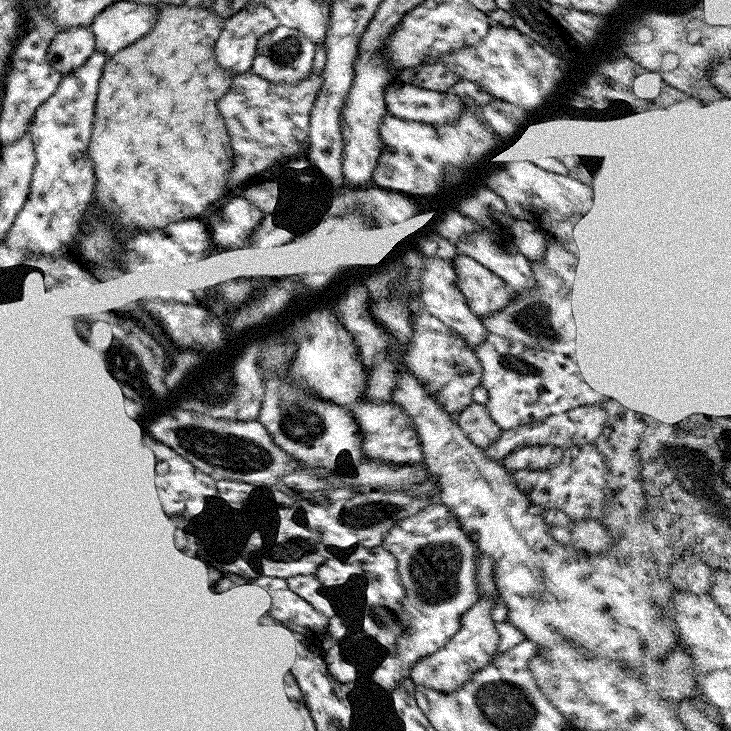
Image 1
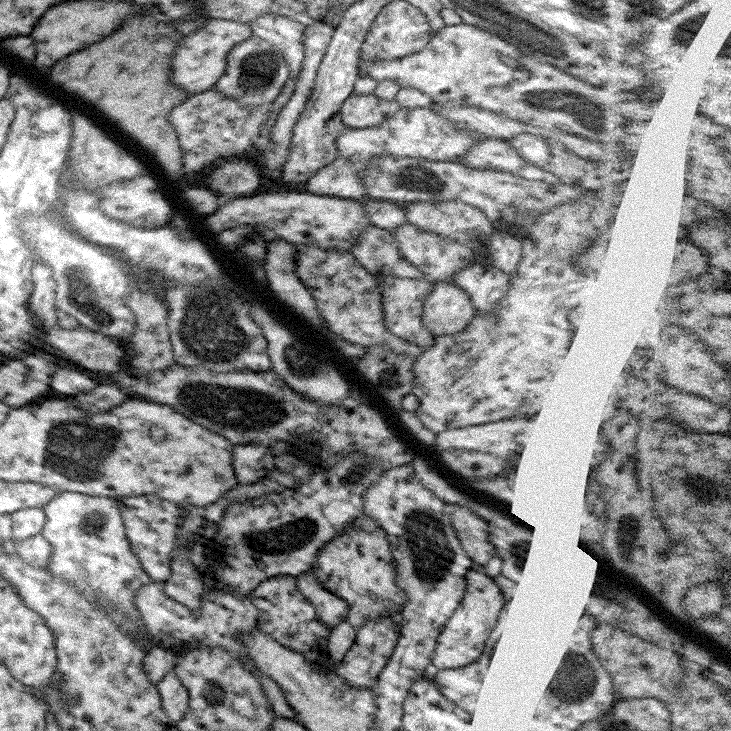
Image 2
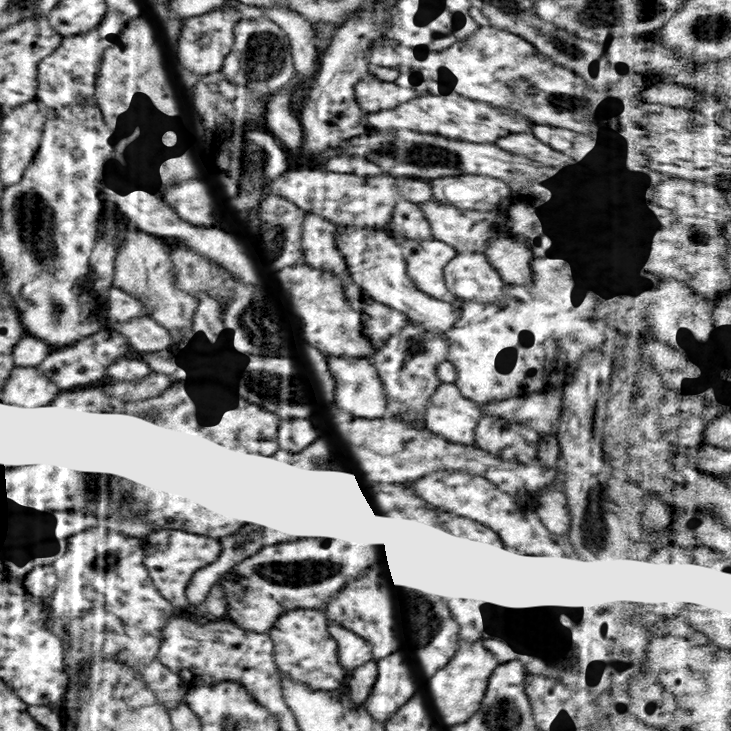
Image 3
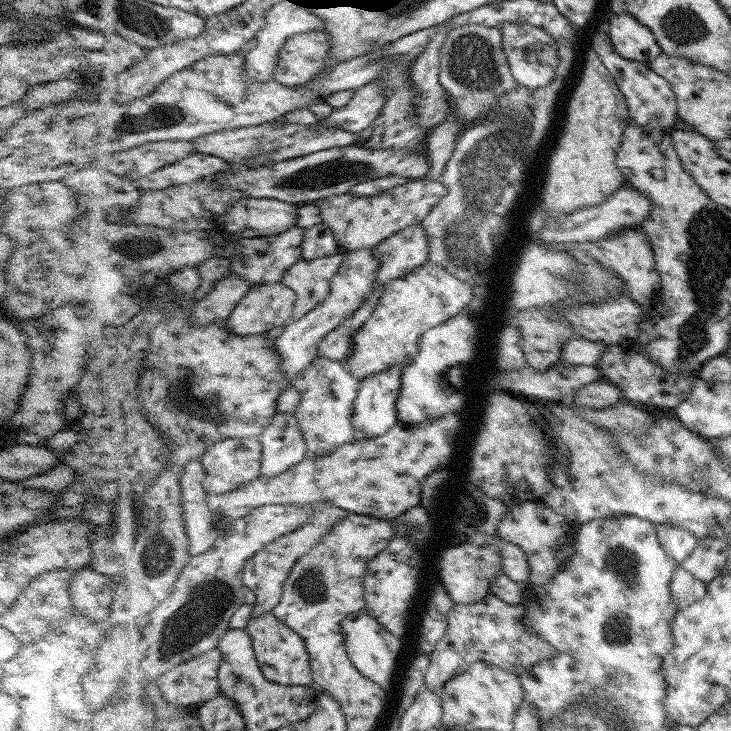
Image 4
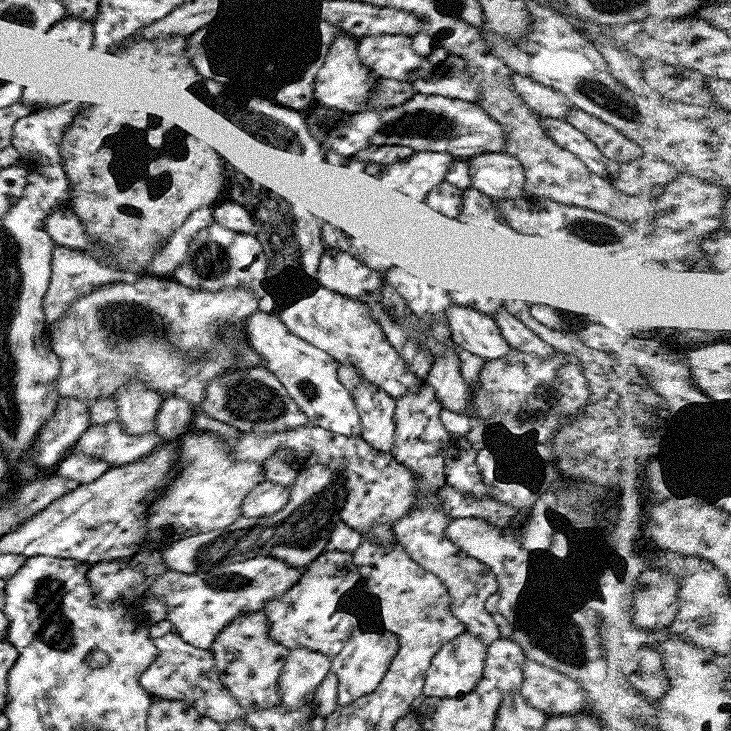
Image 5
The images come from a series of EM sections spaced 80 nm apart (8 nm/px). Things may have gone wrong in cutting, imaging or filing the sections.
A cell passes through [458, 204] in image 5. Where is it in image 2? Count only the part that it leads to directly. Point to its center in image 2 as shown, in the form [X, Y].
[377, 251]

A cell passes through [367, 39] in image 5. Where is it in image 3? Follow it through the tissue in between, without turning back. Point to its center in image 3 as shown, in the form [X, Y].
[374, 96]

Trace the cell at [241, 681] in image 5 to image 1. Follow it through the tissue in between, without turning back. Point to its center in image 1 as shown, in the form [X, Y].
[287, 608]

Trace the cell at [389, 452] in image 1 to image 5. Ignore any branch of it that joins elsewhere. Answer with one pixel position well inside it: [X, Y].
[377, 410]

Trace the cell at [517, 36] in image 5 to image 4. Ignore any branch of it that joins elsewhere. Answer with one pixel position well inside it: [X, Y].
[285, 19]

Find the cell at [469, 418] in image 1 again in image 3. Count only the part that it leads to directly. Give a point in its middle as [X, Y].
[450, 417]

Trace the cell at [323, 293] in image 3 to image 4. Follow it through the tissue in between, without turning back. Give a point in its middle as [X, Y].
[409, 305]

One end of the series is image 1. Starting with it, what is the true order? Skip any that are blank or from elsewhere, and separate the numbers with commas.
1, 2, 3, 4, 5

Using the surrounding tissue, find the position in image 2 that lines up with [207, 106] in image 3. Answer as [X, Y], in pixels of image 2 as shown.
[190, 130]

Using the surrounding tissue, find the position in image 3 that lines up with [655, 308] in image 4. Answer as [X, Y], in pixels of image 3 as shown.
[91, 289]

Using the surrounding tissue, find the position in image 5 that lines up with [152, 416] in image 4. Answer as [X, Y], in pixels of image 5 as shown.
[589, 419]

